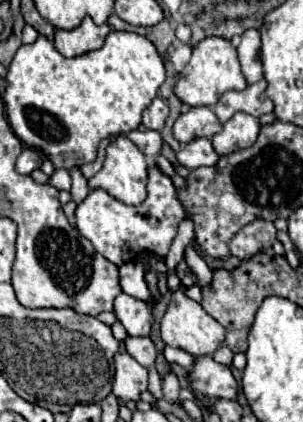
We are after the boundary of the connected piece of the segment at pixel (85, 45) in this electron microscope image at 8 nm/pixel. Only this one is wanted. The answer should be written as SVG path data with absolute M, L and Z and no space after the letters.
M84 17L84 21L72 31L56 29L54 45L64 57L78 57L78 55L84 55L88 51L100 49L110 31L112 29L108 23L96 25L90 17Z

